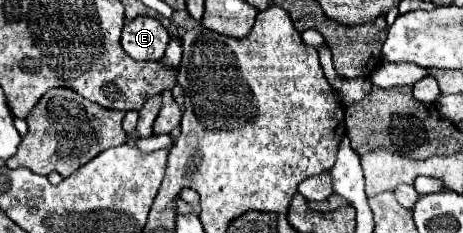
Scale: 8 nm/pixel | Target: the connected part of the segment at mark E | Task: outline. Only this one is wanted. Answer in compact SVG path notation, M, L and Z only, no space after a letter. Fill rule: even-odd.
M137 16L127 20L121 46L133 60L161 60L169 44L169 34L165 26L151 16Z

